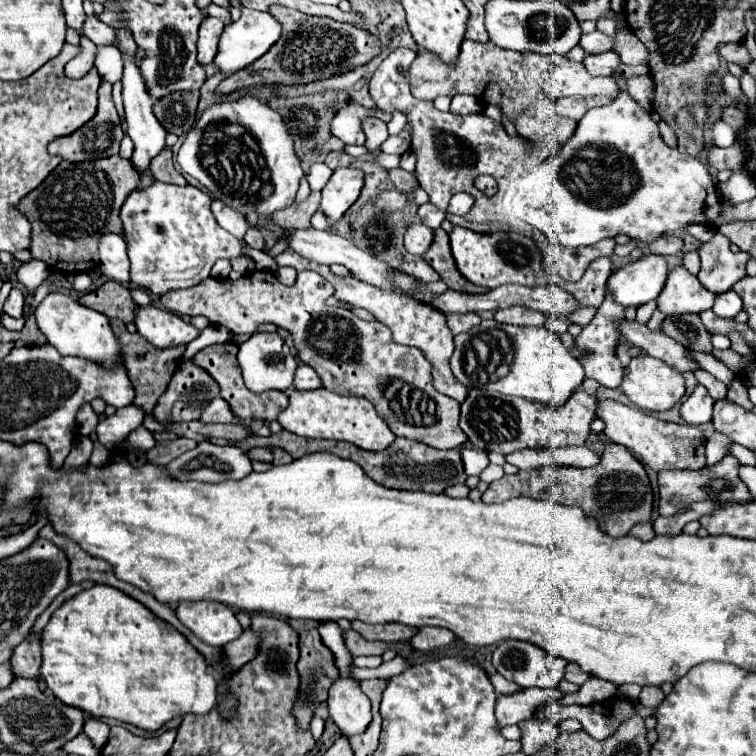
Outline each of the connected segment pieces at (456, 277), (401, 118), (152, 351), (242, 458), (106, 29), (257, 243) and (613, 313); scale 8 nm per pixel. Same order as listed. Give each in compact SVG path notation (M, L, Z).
M438 227L434 229L434 241L430 245L430 249L424 253L426 263L442 277L442 281L446 281L446 285L454 291L464 291L464 293L486 293L488 289L472 285L470 281L466 281L454 263L454 257L450 253L450 243L448 243L448 233Z
M399 111L392 114L391 121L387 124L389 135L396 135L400 133L407 122L406 116Z
M116 319L116 321L112 321L110 325L112 325L112 329L116 331L116 335L118 335L118 339L120 339L120 345L122 345L122 349L124 349L124 355L126 355L124 365L126 365L128 377L130 377L130 381L132 381L132 387L134 387L134 391L136 391L134 405L136 405L138 409L142 409L144 413L152 413L154 407L156 407L156 403L158 403L158 399L160 399L160 395L166 391L166 387L168 387L168 383L170 383L170 379L172 379L172 373L174 373L174 369L178 367L178 361L182 359L186 347L184 347L184 345L178 345L178 347L170 347L170 349L158 349L158 347L154 347L150 341L146 341L142 335L138 335L138 333L132 335L132 333L128 333L122 321Z
M202 441L196 449L186 451L182 457L166 465L168 471L180 481L210 481L220 483L226 479L242 479L252 471L248 455L236 445L214 445Z
M88 15L84 19L84 25L82 25L82 31L84 35L96 43L96 45L114 45L114 29L106 23L102 23L98 17L94 15Z
M248 227L244 239L246 239L246 243L248 243L250 247L254 247L254 249L262 249L262 245L264 245L264 237L260 235L258 227Z
M604 299L604 303L598 307L593 320L583 328L580 335L575 339L578 349L584 349L584 355L578 357L580 365L586 369L586 377L596 379L600 385L604 387L620 387L622 381L622 363L616 357L616 345L618 345L618 337L620 337L620 323L624 321L624 307Z

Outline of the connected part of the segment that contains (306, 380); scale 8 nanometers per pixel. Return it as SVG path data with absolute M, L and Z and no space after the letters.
M298 363L294 375L294 389L318 389L318 387L322 387L322 383L320 377L314 373L314 369L304 363Z

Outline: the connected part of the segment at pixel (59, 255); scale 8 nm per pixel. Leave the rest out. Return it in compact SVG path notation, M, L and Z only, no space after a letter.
M120 155L84 163L62 161L62 165L58 165L18 205L32 225L32 257L60 273L76 275L94 269L98 265L100 237L104 233L122 235L120 207L130 191L138 187L140 179L142 173L134 167L134 163Z

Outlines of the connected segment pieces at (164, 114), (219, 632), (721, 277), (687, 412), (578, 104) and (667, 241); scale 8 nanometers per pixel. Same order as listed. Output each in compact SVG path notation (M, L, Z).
M176 91L154 101L154 115L168 133L182 135L196 121L198 91Z
M182 601L176 615L184 627L212 647L222 647L242 635L232 609L216 601Z
M716 233L708 243L700 247L702 269L698 273L698 281L712 293L730 291L736 281L746 277L746 261L748 253L730 251L730 241Z
M698 385L694 393L680 405L680 417L688 425L704 425L712 419L712 405L714 399L706 393L706 389L702 389L702 385Z
M562 97L554 101L554 111L560 117L568 119L580 119L588 109L608 105L612 99L610 97Z
M662 235L650 243L650 253L654 255L674 255L682 251L684 241L678 235Z

